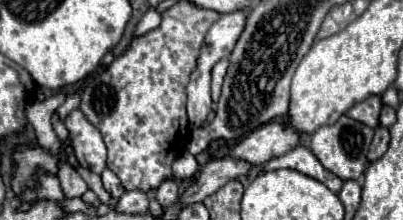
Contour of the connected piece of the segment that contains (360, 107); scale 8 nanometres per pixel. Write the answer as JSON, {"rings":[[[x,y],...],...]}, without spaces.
{"rings":[[[372,95],[372,97],[368,97],[366,101],[356,103],[356,105],[348,111],[348,115],[350,115],[352,119],[358,119],[360,123],[366,123],[368,127],[378,127],[378,123],[380,123],[380,121],[378,121],[380,109],[382,109],[380,97],[378,97],[378,95]]]}

